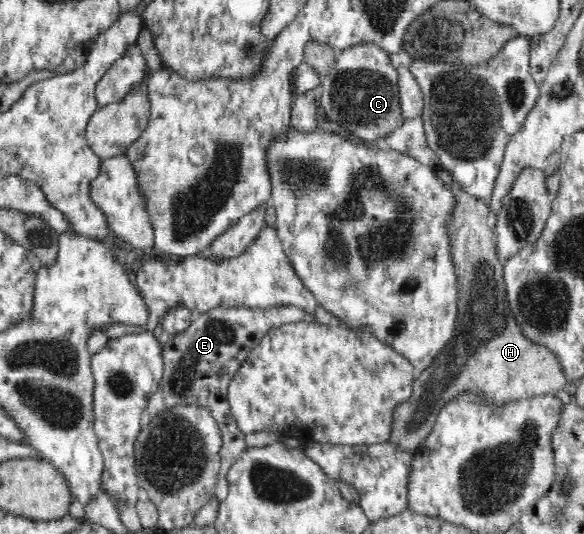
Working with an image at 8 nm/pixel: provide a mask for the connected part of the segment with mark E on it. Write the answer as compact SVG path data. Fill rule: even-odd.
M294 305L270 308L227 308L212 307L209 311L194 315L191 325L185 331L173 335L171 341L163 345L165 369L159 388L150 398L145 415L154 416L165 408L181 404L197 404L212 411L222 437L218 451L220 469L216 478L214 497L220 502L228 494L227 471L236 463L240 453L246 449L244 433L238 428L228 403L228 385L241 370L253 348L261 339L281 323L315 321L314 313Z

